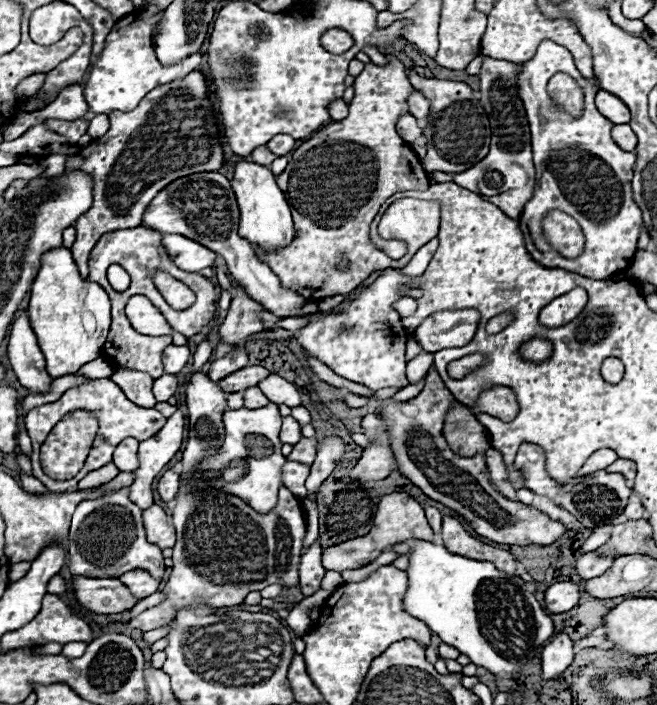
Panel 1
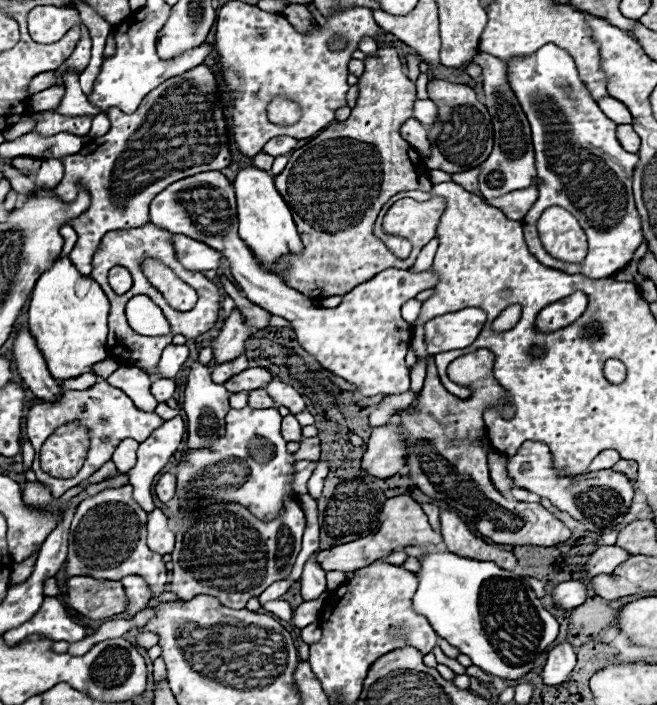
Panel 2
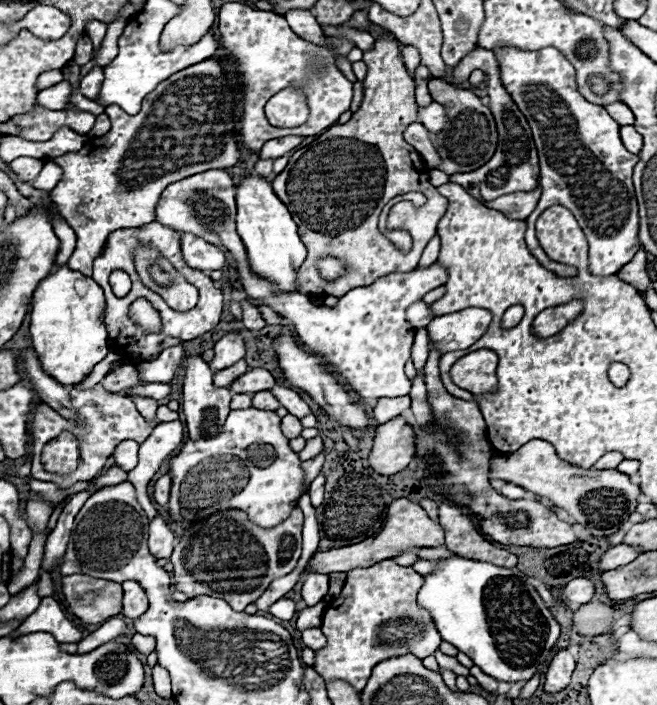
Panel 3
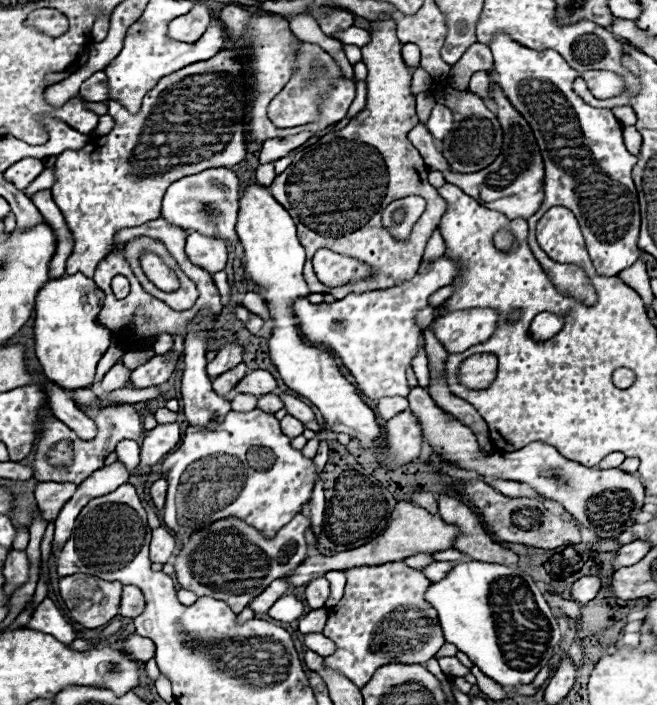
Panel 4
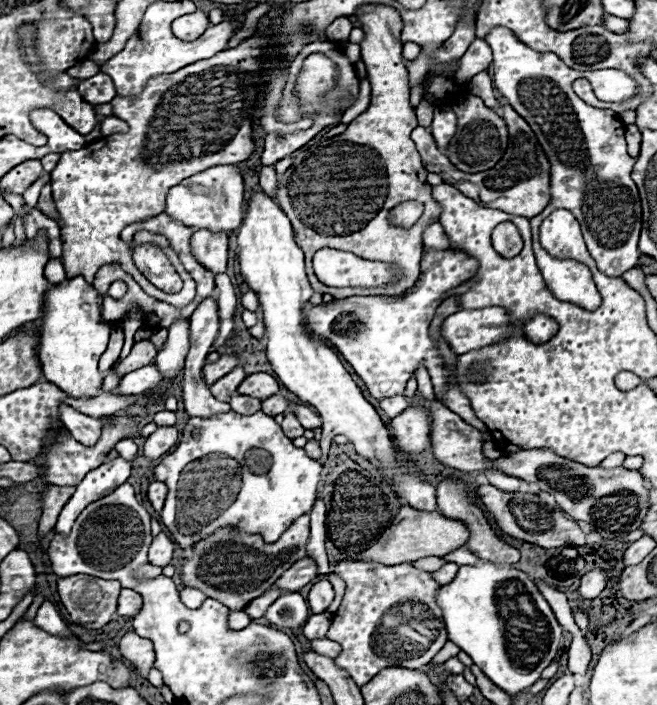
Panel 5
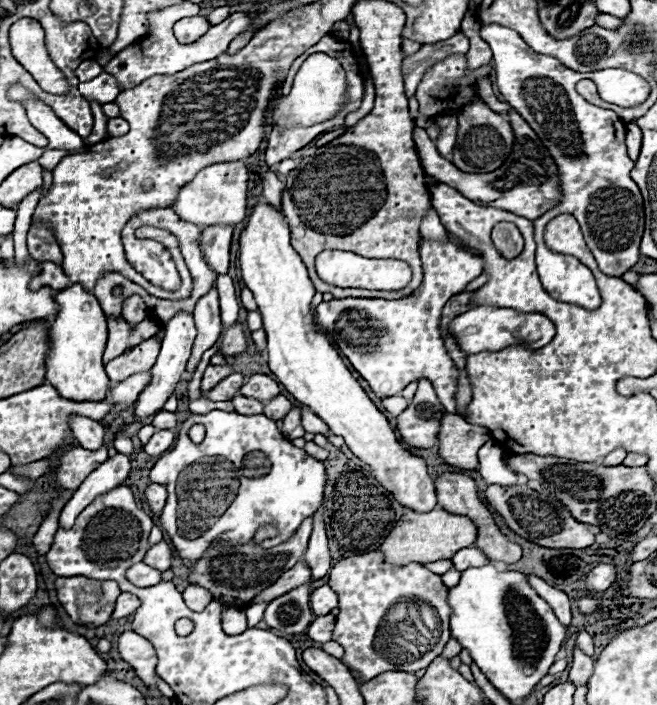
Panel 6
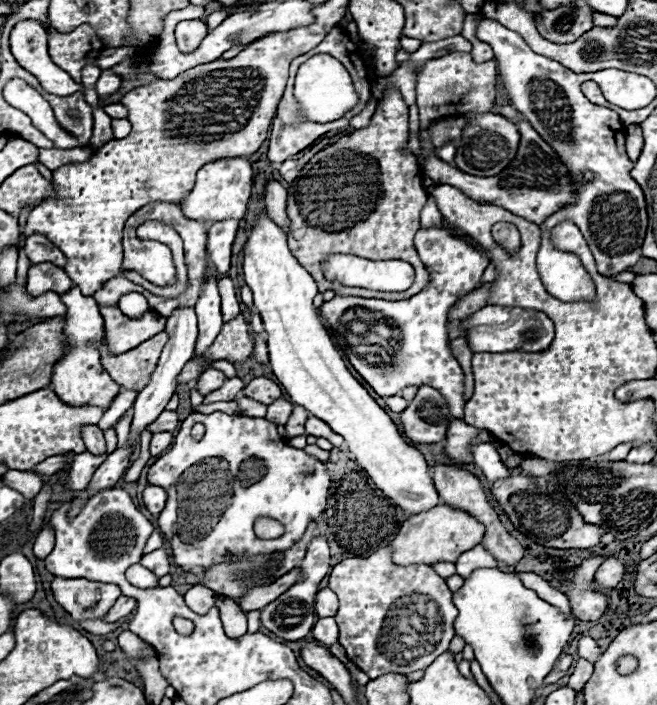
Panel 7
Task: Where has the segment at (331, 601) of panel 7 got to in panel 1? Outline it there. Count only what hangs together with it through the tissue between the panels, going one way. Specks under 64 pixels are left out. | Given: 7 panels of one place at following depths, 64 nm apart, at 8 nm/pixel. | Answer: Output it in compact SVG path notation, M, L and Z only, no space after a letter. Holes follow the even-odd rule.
M316 540L314 544L310 544L300 560L300 588L304 596L312 596L320 588L324 572L326 570L322 568L322 548Z

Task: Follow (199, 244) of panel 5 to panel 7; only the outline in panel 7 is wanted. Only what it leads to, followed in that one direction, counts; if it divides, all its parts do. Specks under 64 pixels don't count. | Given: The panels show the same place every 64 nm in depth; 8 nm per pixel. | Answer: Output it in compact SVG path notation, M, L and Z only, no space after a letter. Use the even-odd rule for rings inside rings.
M222 220L214 222L208 230L208 242L206 252L210 256L210 262L218 270L218 274L226 274L230 270L230 256L232 256L232 242L238 230L236 220Z

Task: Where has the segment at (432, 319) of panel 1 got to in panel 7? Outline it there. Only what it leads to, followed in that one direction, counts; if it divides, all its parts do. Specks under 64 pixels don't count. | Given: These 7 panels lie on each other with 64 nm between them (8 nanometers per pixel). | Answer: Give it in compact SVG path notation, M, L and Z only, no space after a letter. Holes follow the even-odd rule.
M484 306L476 310L472 316L462 320L466 330L468 348L472 352L508 352L508 350L522 350L522 352L542 352L550 346L554 338L554 324L544 312L536 310L522 310L510 306Z

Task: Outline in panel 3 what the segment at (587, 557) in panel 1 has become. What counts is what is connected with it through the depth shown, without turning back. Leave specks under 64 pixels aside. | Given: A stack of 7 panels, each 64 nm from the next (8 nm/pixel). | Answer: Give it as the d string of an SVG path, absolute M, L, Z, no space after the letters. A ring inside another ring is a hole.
M618 544L618 546L610 546L598 560L598 570L606 572L606 570L614 570L618 566L624 566L628 562L632 562L640 552L632 546L626 544Z

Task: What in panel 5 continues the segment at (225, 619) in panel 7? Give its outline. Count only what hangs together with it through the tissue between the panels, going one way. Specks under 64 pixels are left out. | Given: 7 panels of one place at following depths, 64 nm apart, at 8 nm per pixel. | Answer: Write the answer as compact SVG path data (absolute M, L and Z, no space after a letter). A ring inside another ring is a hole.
M240 610L240 612L230 612L230 616L232 616L232 626L230 626L230 630L240 630L240 628L248 626L250 620L252 620L244 610Z

